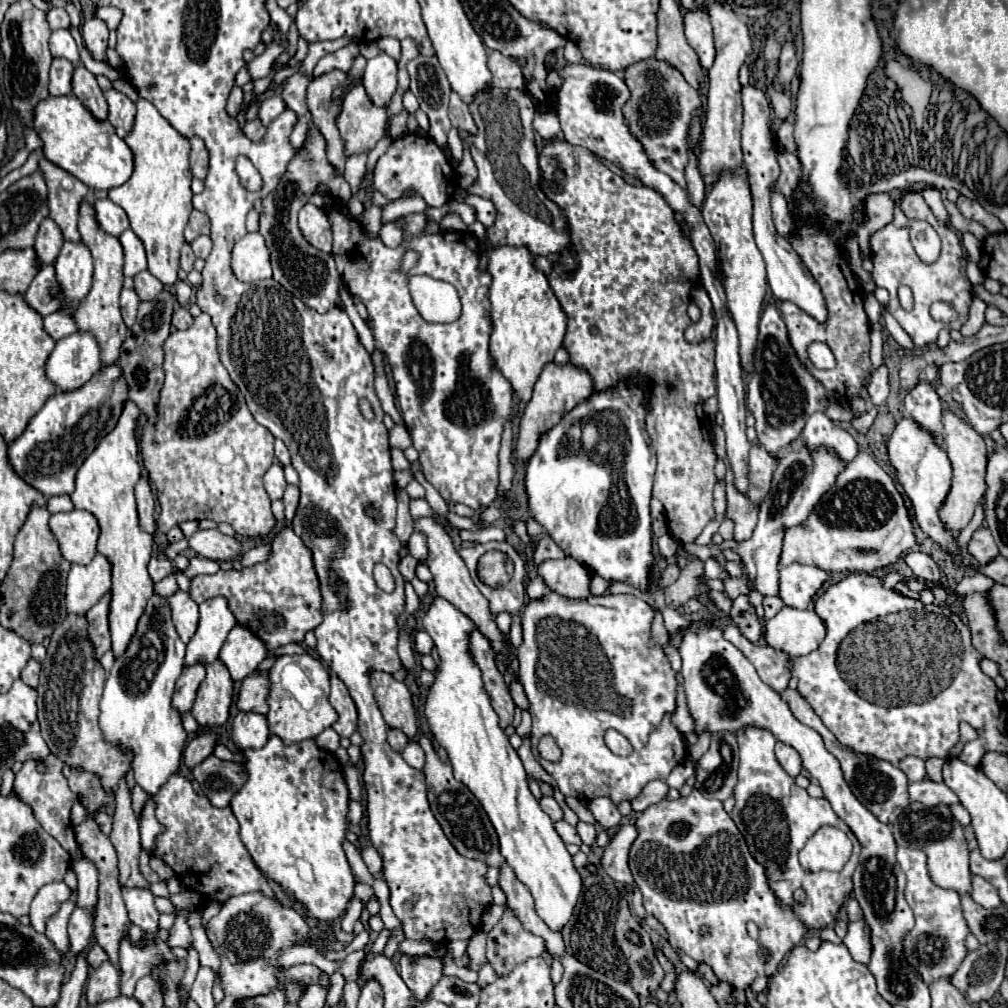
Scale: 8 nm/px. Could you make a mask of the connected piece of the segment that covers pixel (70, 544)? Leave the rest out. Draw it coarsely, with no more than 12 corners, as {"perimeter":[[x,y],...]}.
{"perimeter":[[90,511],[54,513],[50,529],[70,563],[88,565],[100,527]]}

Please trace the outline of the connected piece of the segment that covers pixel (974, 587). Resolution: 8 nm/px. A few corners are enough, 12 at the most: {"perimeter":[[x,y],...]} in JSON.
{"perimeter":[[979,573],[965,576],[955,594],[988,591],[995,582]]}

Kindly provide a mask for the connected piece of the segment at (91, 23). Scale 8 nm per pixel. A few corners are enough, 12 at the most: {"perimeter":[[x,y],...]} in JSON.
{"perimeter":[[84,21],[82,37],[90,55],[102,61],[108,41],[106,23]]}

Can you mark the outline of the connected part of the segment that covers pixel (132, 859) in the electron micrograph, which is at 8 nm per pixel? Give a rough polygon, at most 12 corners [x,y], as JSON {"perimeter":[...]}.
{"perimeter":[[126,779],[118,781],[110,841],[122,885],[148,881]]}

